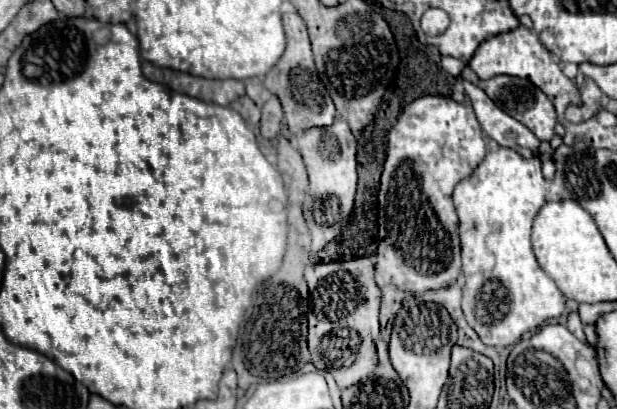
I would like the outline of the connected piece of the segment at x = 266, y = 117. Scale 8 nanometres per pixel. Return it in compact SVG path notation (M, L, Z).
M271 96L265 106L263 106L263 116L261 116L261 136L273 140L279 130L281 130L281 120L283 120L283 110L281 102L277 96Z

